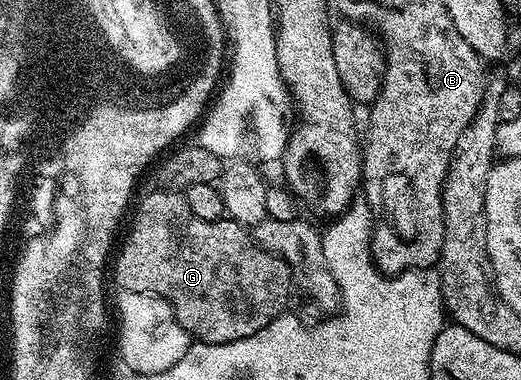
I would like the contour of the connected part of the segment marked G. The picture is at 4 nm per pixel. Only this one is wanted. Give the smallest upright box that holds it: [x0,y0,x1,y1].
[113,188,292,344]

